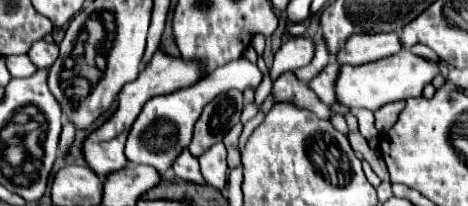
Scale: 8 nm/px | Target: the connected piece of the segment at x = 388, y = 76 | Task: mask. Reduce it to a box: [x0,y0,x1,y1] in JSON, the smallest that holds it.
[335,49,439,111]

